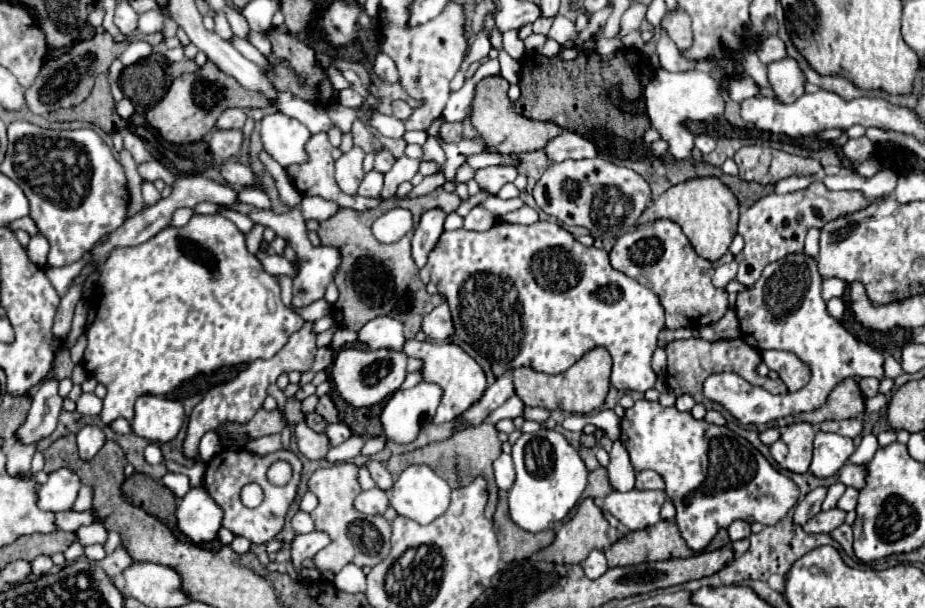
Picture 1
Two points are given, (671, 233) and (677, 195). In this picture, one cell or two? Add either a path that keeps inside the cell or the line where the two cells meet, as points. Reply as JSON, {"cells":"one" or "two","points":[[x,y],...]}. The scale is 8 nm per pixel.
{"cells":"two","points":[[638,225],[660,219],[671,220],[671,222],[681,226],[683,234],[689,239],[695,252],[701,258],[714,263]]}

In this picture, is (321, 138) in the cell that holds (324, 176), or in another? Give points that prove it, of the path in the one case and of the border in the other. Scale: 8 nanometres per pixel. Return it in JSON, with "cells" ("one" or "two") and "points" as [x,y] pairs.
{"cells":"one","points":[[321,157]]}

